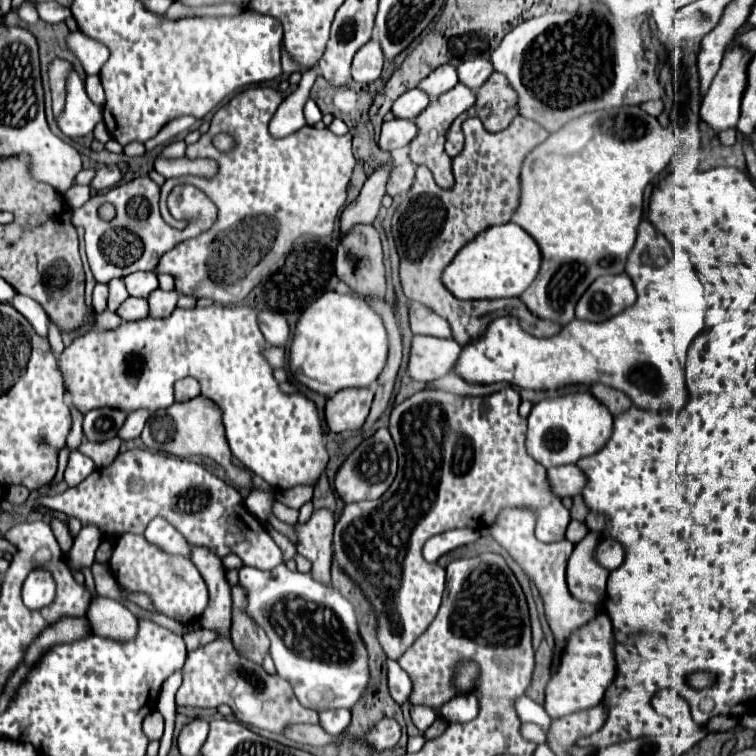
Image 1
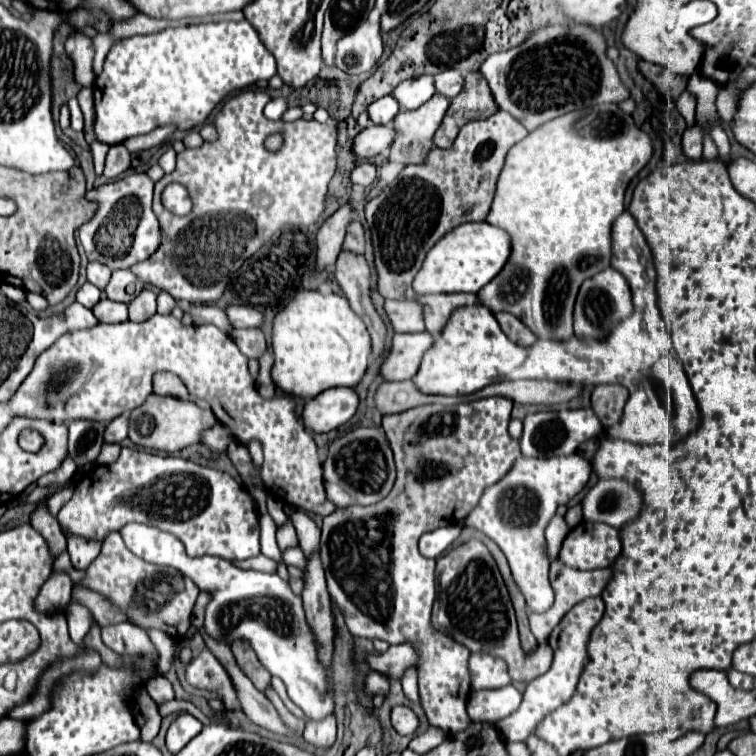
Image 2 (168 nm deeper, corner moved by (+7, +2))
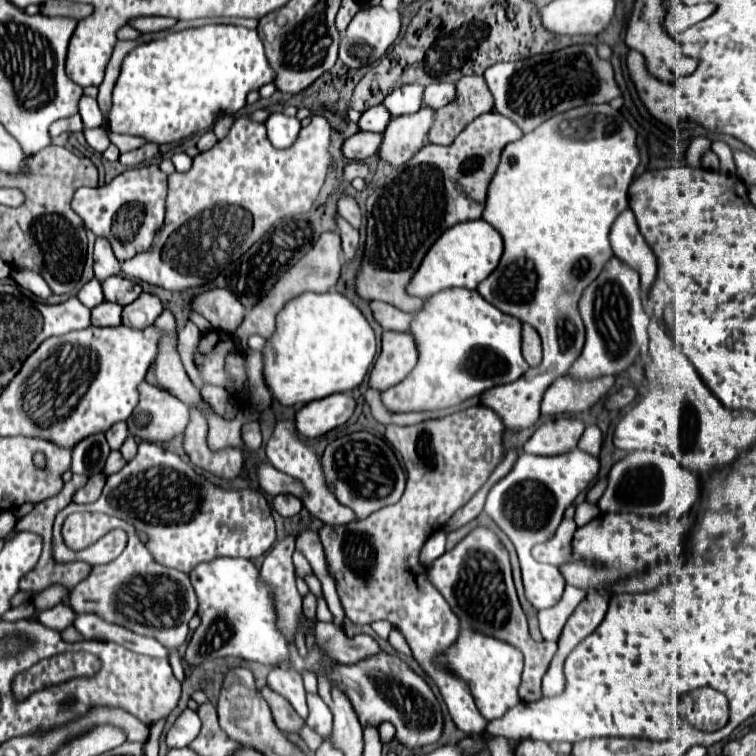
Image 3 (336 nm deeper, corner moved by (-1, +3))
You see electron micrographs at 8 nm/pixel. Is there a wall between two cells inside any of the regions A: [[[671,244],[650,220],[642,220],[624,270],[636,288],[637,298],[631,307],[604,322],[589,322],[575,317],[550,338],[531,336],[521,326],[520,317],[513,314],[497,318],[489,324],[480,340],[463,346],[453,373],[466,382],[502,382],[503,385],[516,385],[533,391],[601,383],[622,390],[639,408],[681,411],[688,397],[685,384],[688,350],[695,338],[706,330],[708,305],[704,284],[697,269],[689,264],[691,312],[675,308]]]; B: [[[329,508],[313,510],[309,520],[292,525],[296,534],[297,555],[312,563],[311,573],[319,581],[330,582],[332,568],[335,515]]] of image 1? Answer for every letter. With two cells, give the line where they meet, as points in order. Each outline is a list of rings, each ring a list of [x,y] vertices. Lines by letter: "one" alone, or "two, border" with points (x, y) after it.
A: one
B: one

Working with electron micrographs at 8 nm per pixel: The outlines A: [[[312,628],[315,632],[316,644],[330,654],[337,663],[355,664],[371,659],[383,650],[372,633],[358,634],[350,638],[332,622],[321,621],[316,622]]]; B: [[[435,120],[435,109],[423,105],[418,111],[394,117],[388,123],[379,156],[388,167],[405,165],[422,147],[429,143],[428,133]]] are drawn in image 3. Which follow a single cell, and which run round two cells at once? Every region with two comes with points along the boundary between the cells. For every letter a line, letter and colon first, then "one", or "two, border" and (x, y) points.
A: one
B: one

